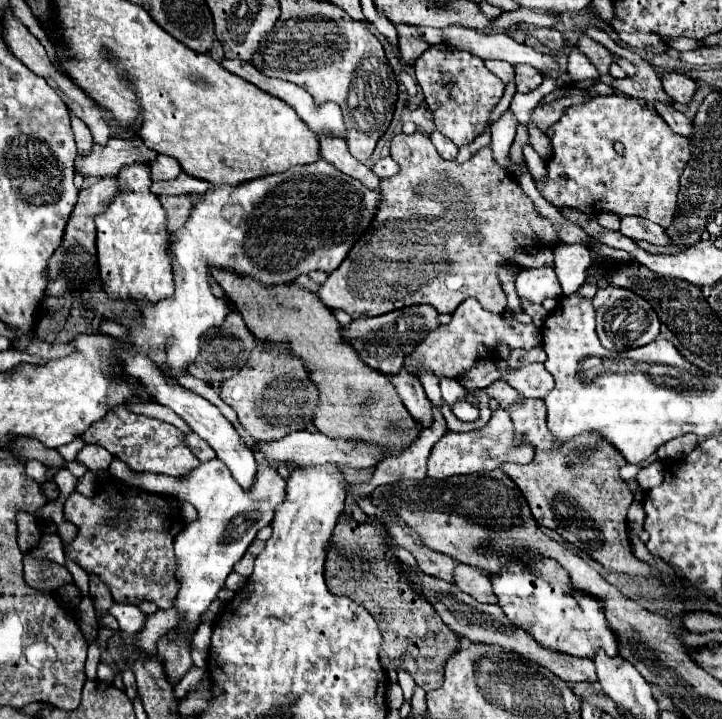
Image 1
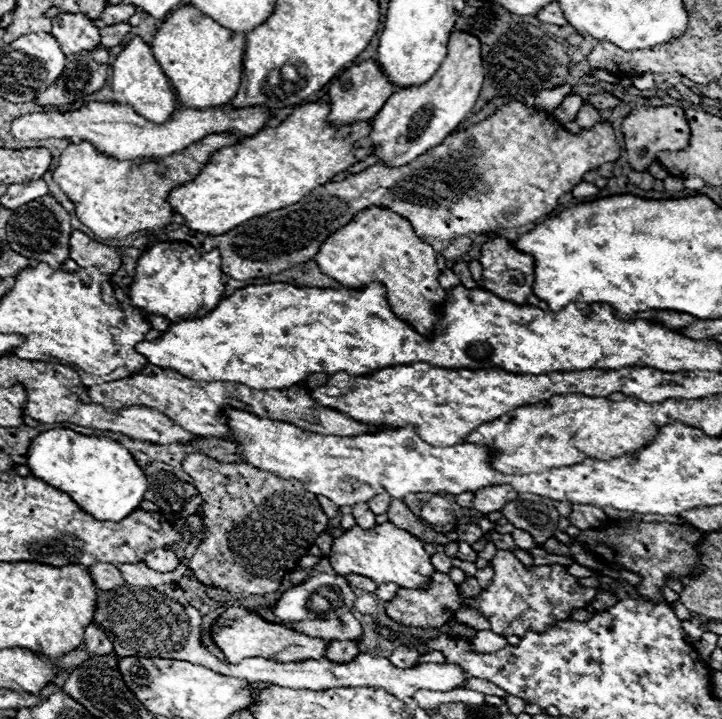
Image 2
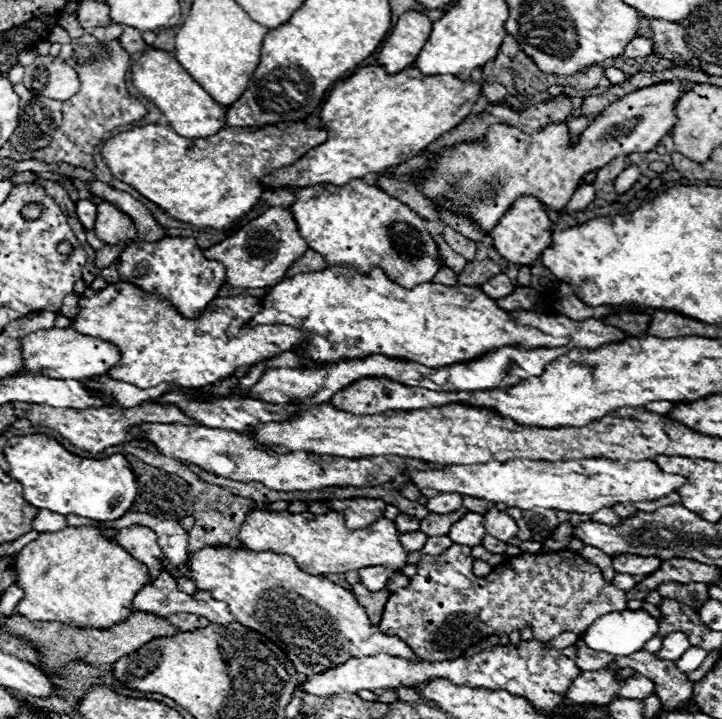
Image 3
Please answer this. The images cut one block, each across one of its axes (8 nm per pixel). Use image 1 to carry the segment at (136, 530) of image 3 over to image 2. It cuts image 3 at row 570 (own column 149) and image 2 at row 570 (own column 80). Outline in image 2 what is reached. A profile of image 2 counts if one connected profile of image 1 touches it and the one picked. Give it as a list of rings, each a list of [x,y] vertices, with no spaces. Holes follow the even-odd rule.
[[[166,548],[164,550],[152,550],[152,552],[148,552],[148,556],[146,556],[144,562],[146,562],[148,568],[152,568],[156,572],[172,572],[178,566],[176,554],[170,552],[170,550],[166,550]]]

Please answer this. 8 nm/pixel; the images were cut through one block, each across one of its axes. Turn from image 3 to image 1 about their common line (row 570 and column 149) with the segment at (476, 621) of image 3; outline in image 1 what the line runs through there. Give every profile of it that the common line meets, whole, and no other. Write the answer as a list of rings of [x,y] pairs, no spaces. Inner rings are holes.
[[[126,406],[110,408],[108,414],[102,420],[94,422],[80,438],[84,440],[84,444],[96,444],[110,450],[110,454],[118,460],[124,460],[132,472],[158,472],[174,478],[184,478],[200,464],[200,460],[186,446],[184,434],[178,428],[156,418],[134,414]],[[106,474],[96,482],[96,496],[86,498],[82,494],[70,494],[64,504],[64,518],[76,526],[76,538],[68,544],[66,556],[72,558],[88,574],[96,574],[108,588],[114,602],[120,604],[138,604],[142,600],[156,602],[158,608],[170,608],[178,596],[178,578],[176,578],[176,556],[174,556],[174,538],[184,528],[184,518],[180,512],[180,502],[170,496],[146,492],[124,484],[122,480]]]

